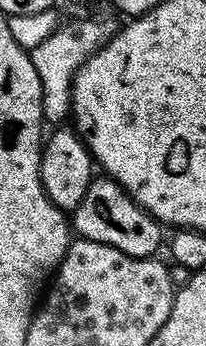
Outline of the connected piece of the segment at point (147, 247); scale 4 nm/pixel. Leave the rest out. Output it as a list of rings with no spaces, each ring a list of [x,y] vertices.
[[[106,177],[92,178],[89,189],[85,189],[85,197],[81,197],[81,205],[77,205],[73,213],[73,231],[80,239],[113,245],[113,249],[121,249],[121,253],[129,253],[129,257],[152,258],[158,252],[155,250],[165,243],[161,224],[137,205],[122,185]]]

